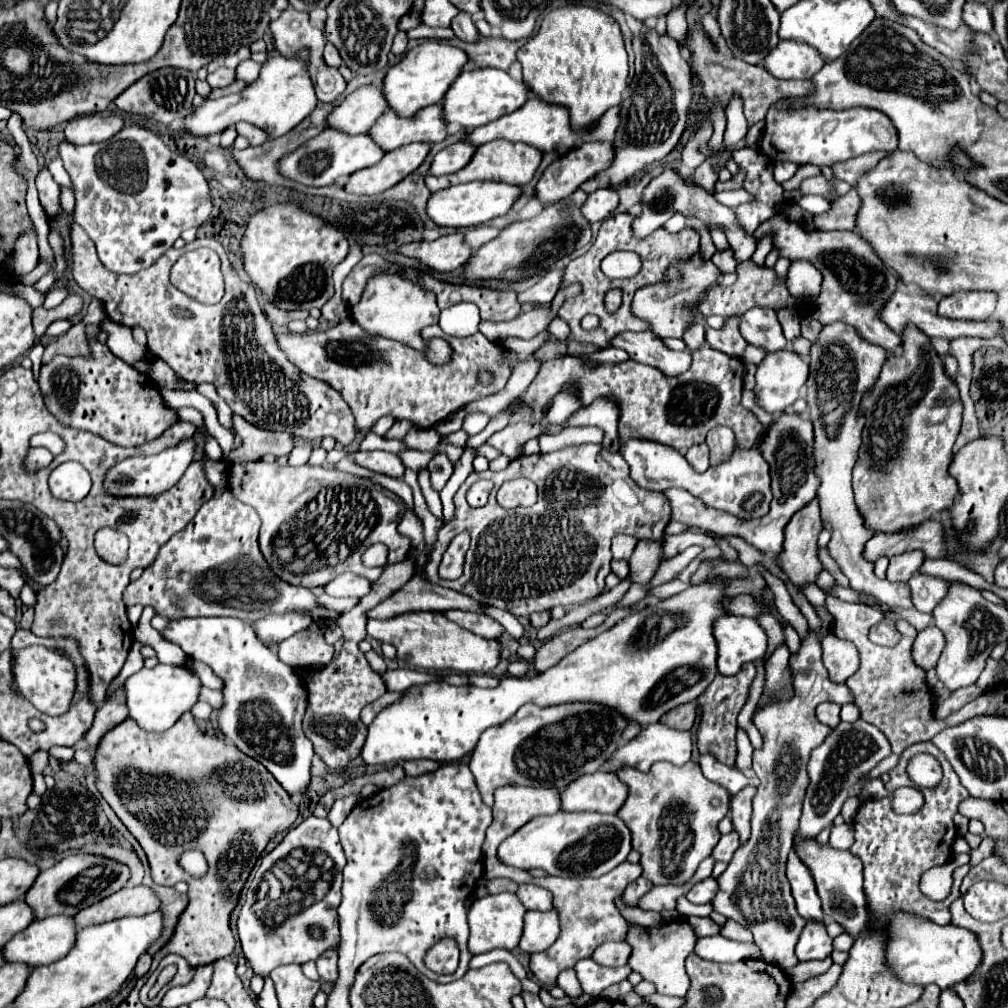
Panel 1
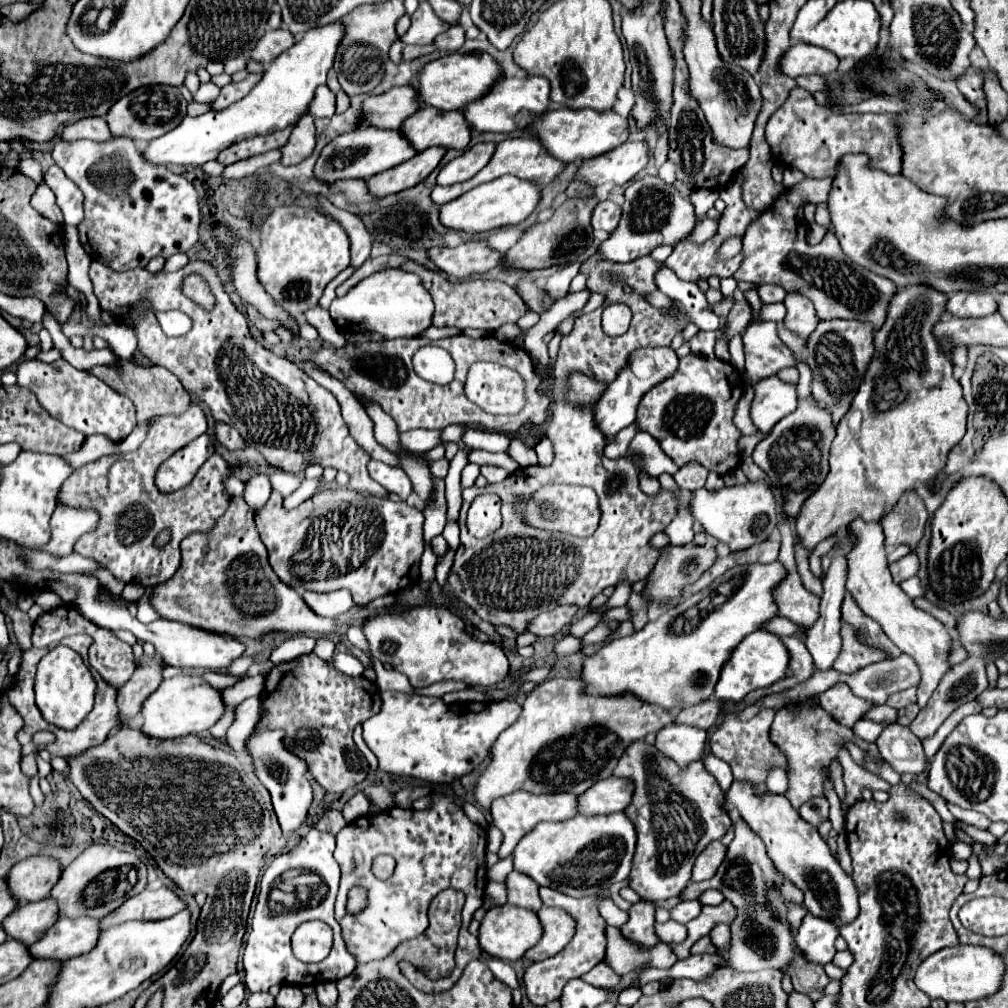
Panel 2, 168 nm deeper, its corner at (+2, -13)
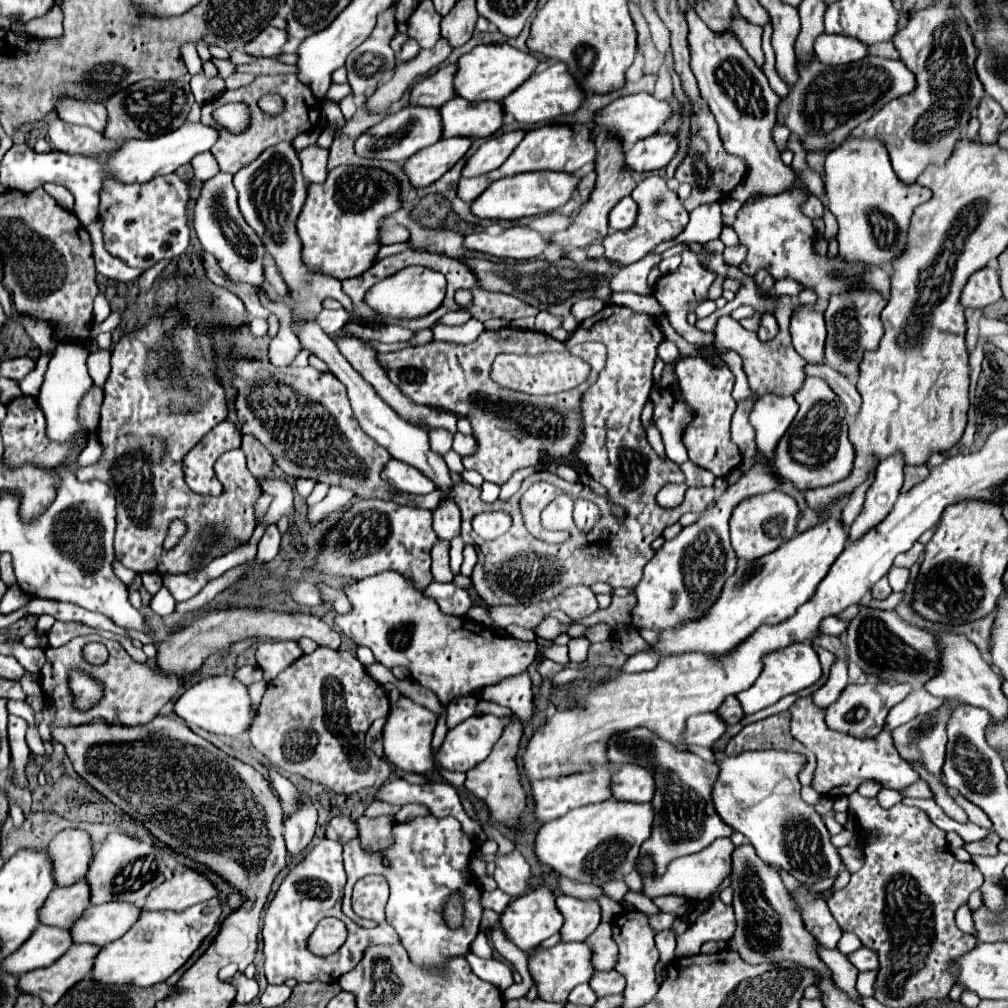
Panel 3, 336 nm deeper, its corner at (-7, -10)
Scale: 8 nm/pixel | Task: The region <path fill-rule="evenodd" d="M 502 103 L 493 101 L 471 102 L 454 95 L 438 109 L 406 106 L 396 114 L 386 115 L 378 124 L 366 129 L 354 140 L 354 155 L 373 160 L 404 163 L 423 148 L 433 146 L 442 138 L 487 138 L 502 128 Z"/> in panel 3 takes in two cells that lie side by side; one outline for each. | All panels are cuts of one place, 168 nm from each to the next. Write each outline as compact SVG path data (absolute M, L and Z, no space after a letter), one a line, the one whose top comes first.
M454 95L438 108L442 122L442 138L487 138L502 128L502 103L471 102Z
M406 106L396 114L386 115L378 124L366 129L354 140L354 155L373 160L404 163L423 148L442 139L442 122L438 109Z

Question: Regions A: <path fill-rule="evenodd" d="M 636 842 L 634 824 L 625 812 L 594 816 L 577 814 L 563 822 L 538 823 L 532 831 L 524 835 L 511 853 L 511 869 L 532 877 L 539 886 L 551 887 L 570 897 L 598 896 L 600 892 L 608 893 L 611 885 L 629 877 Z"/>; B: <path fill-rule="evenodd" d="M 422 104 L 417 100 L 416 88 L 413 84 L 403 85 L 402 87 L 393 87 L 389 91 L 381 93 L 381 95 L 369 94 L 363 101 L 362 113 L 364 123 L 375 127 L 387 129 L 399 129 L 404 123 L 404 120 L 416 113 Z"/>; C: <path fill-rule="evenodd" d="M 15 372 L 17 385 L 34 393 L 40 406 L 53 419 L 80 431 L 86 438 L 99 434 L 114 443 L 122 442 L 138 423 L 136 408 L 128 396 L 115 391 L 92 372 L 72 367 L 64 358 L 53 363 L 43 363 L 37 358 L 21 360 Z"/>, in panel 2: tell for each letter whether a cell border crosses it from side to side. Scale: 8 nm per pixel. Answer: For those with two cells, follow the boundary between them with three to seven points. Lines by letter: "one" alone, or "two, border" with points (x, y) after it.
A: one
B: one
C: one

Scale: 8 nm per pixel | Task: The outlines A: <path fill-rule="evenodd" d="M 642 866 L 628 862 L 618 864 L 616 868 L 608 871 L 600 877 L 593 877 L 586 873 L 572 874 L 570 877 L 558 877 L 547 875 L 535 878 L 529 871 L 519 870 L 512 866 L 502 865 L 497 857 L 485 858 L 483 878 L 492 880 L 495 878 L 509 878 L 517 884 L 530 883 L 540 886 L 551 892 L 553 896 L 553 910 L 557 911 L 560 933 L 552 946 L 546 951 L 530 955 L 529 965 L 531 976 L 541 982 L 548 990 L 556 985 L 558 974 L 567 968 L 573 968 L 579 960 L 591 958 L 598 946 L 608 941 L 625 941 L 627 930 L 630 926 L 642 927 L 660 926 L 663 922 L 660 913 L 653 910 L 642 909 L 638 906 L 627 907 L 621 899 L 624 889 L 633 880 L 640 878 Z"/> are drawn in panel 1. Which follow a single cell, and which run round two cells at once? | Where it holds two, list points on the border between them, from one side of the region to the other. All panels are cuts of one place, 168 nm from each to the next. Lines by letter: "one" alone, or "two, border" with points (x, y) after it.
A: two, border (620, 897), (615, 901), (616, 905), (621, 914), (631, 924)

